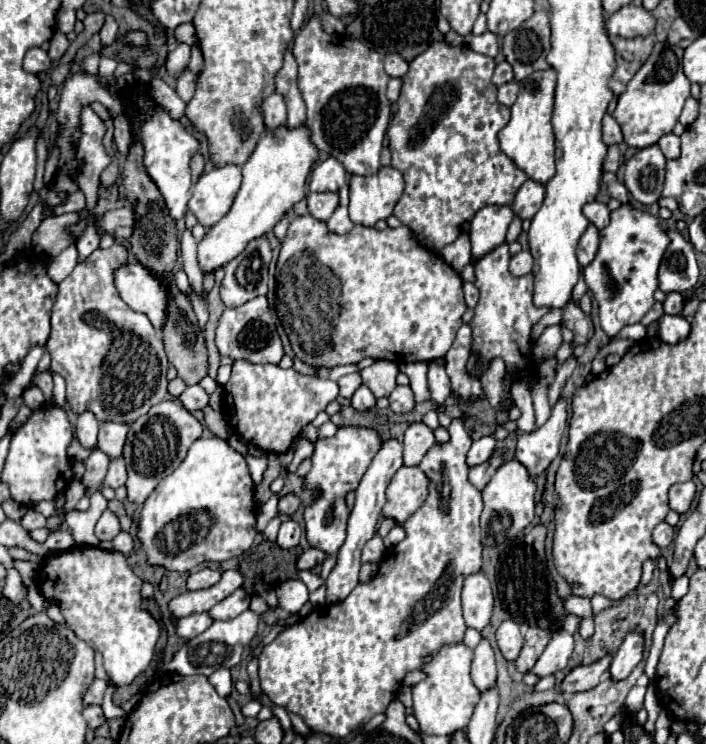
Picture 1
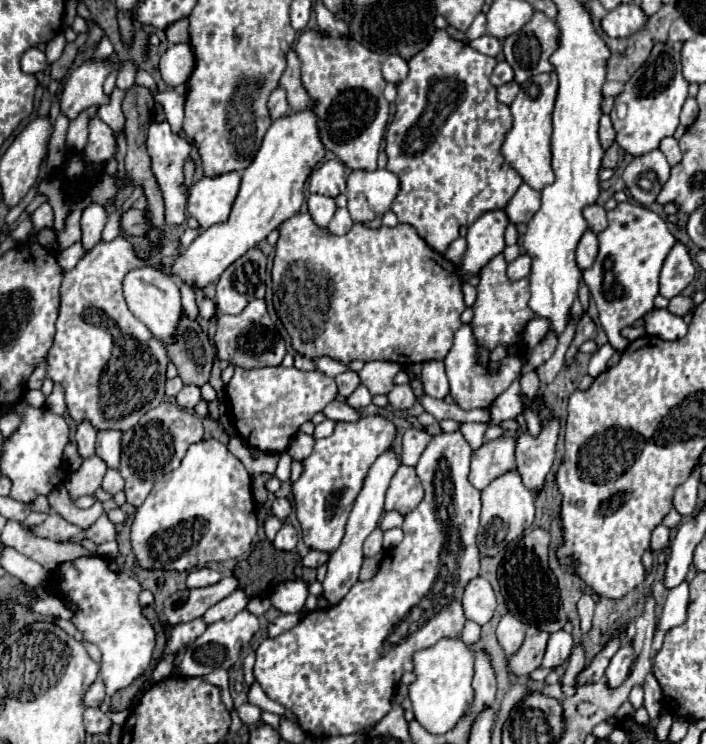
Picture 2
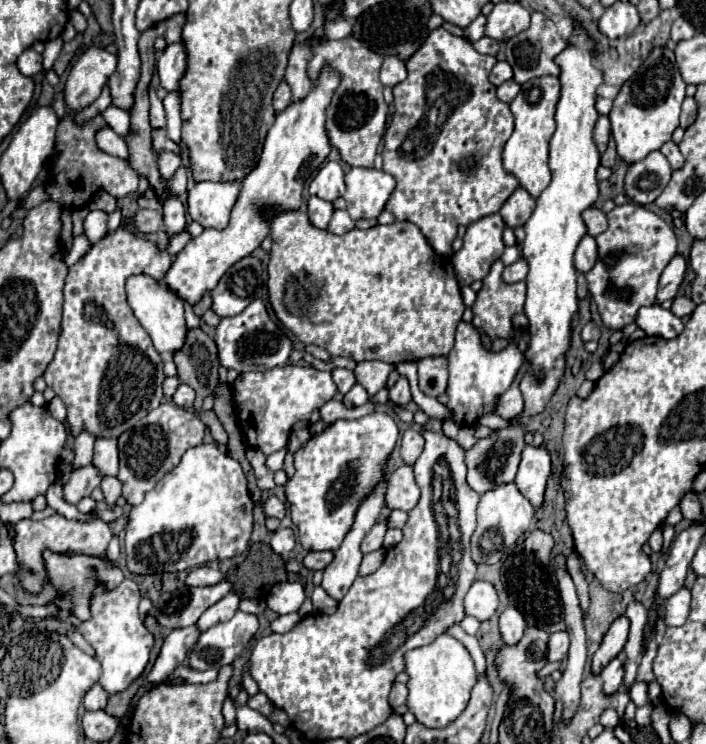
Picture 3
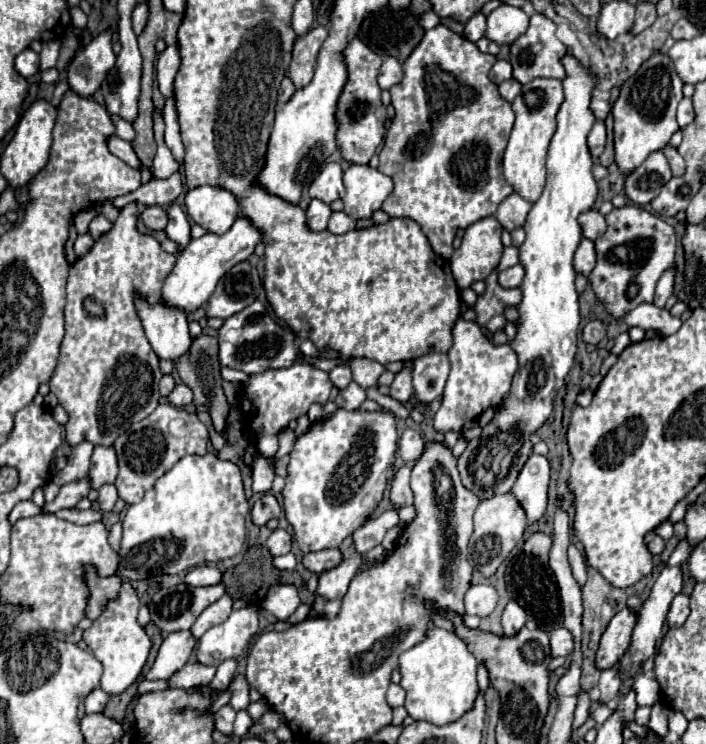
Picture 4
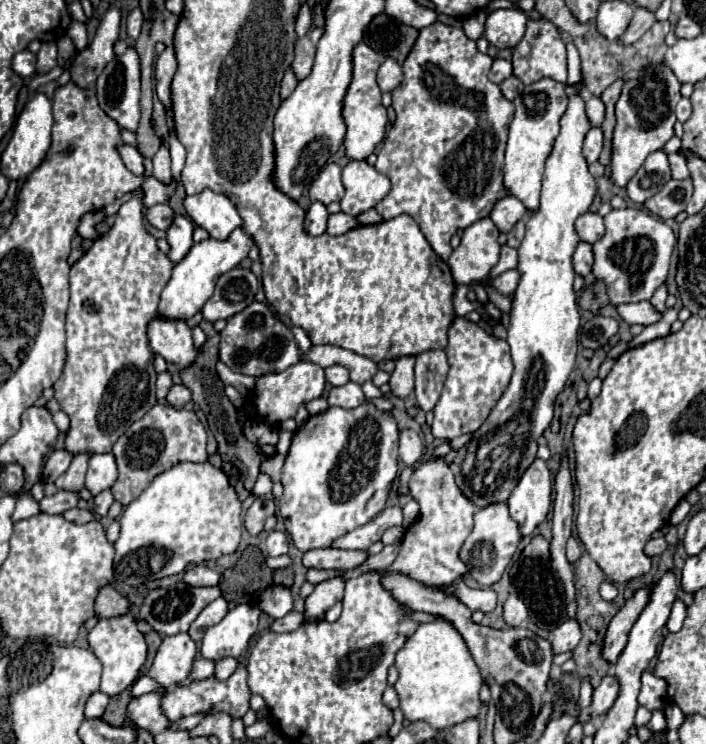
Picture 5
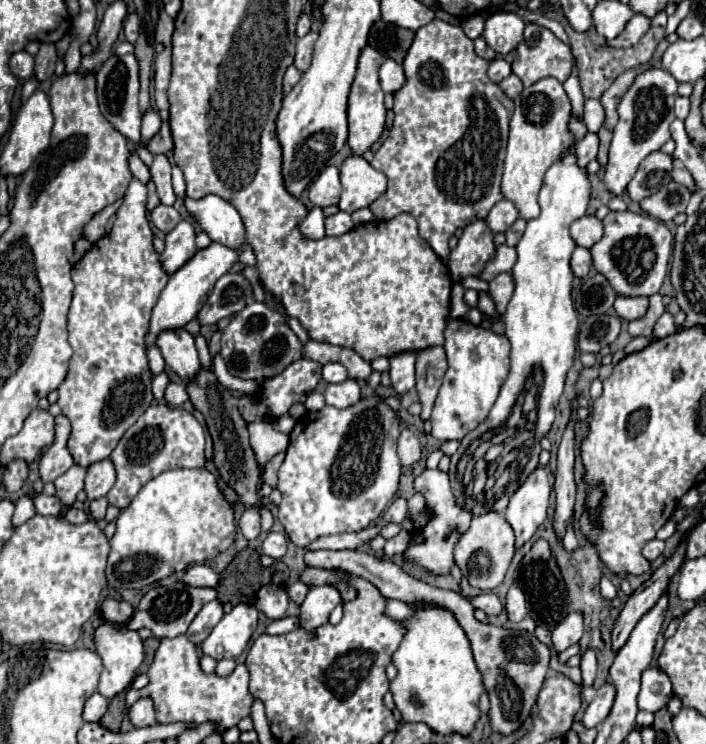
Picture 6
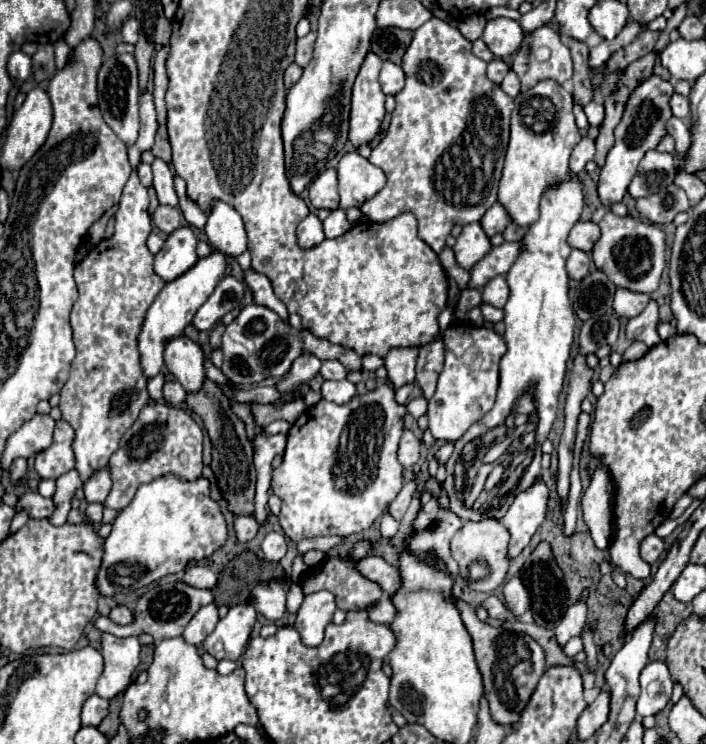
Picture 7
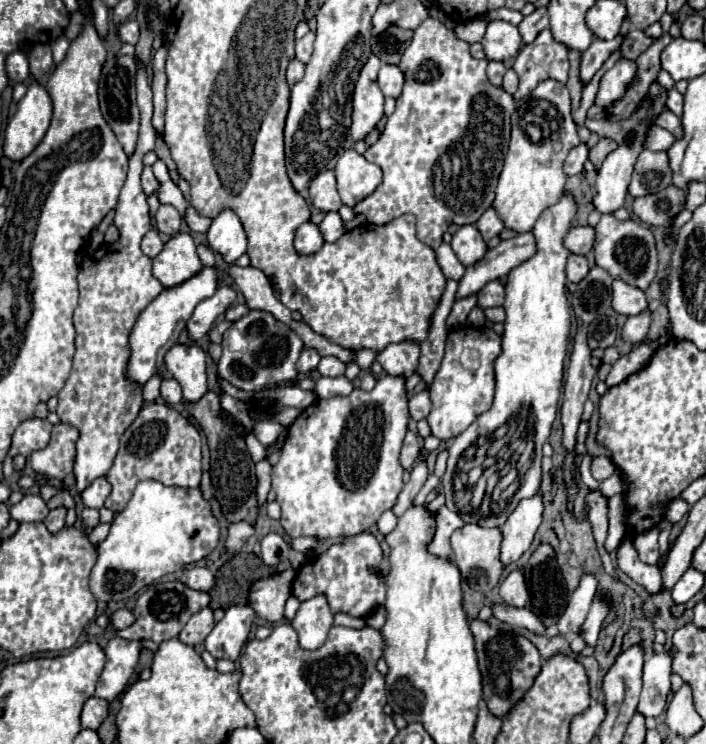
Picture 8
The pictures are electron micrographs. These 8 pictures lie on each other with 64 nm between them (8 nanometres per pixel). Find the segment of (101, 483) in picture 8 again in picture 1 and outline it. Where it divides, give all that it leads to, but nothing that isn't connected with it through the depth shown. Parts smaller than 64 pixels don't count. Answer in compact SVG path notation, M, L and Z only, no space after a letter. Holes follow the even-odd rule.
M106 422L100 426L98 432L98 446L110 460L116 460L116 456L122 454L124 442L126 442L126 434L128 434L128 426L126 424L114 424L114 422Z

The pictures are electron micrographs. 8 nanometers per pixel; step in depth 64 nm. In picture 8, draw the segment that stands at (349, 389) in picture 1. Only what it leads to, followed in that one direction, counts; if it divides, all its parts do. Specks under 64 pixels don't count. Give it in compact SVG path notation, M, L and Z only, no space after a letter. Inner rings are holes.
M324 356L316 368L322 376L342 376L346 370L346 364L334 356Z

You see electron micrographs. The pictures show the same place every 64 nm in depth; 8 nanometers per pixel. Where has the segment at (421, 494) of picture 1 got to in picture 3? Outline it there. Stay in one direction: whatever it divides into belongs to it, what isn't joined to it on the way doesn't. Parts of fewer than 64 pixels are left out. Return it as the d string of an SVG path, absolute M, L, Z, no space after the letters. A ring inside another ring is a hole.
M400 466L390 482L388 482L388 490L386 490L386 506L388 508L400 508L410 512L416 502L420 498L420 490L414 482L414 474L412 474L412 466Z

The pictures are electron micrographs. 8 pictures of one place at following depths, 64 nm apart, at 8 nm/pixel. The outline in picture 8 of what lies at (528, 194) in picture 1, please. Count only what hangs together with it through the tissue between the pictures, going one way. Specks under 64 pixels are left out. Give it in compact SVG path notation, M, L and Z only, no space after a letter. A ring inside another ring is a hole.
M488 208L488 210L480 216L480 220L476 222L476 228L478 228L478 232L482 234L484 240L490 240L490 238L498 236L498 234L504 230L504 224L502 224L502 220L498 218L496 210L494 210L494 208Z

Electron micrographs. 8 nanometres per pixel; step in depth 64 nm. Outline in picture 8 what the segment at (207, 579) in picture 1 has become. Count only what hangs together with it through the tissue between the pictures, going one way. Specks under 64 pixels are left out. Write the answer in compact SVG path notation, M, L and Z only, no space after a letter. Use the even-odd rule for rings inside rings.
M190 566L182 572L180 582L186 584L188 588L192 588L192 590L208 592L214 586L214 574L204 566Z

